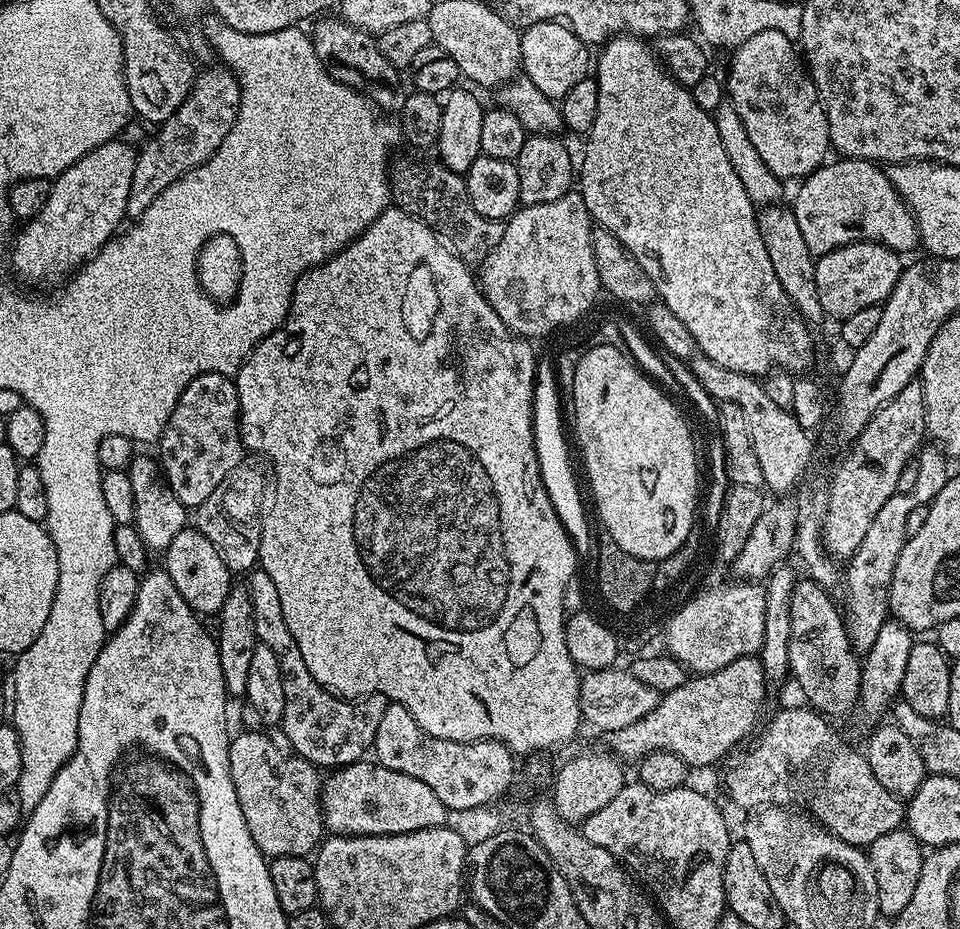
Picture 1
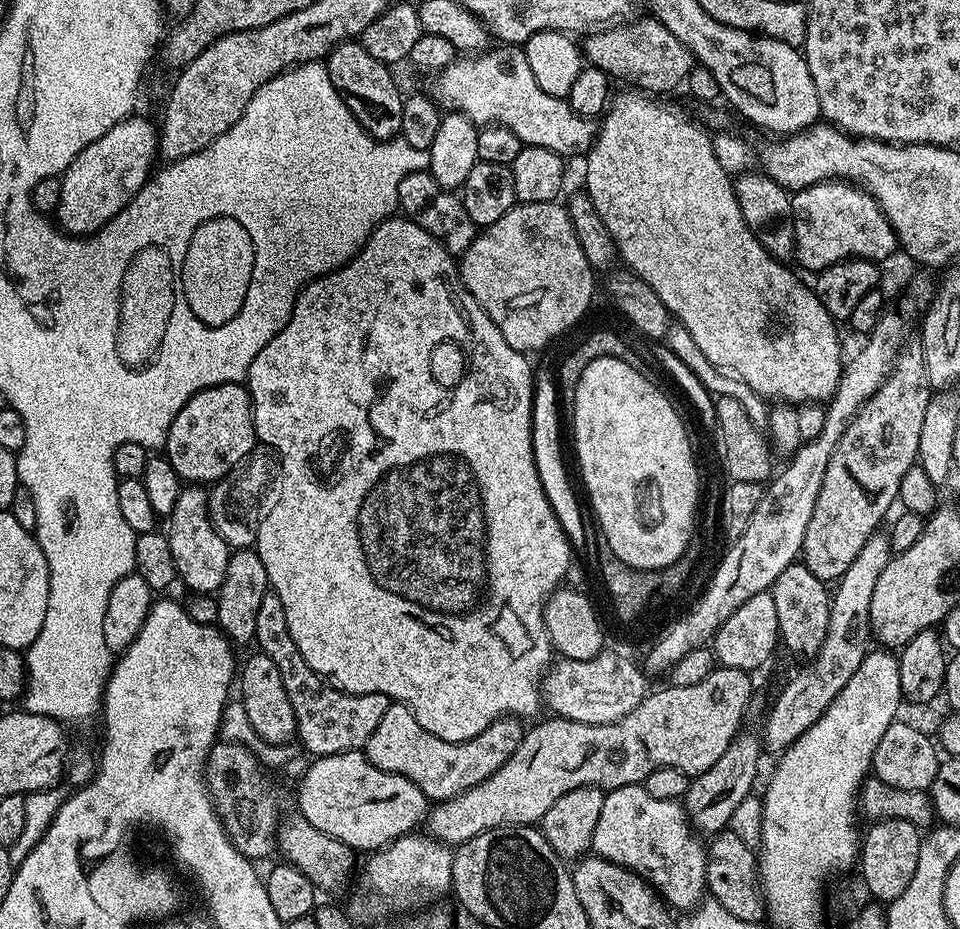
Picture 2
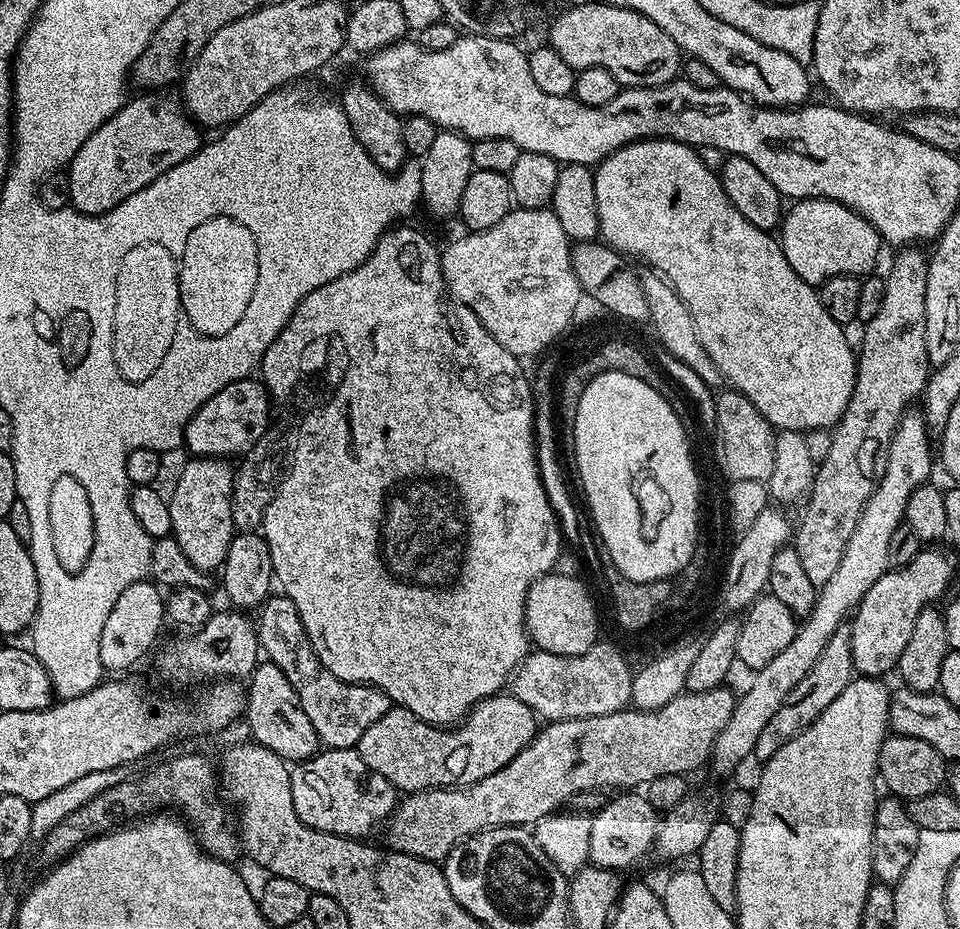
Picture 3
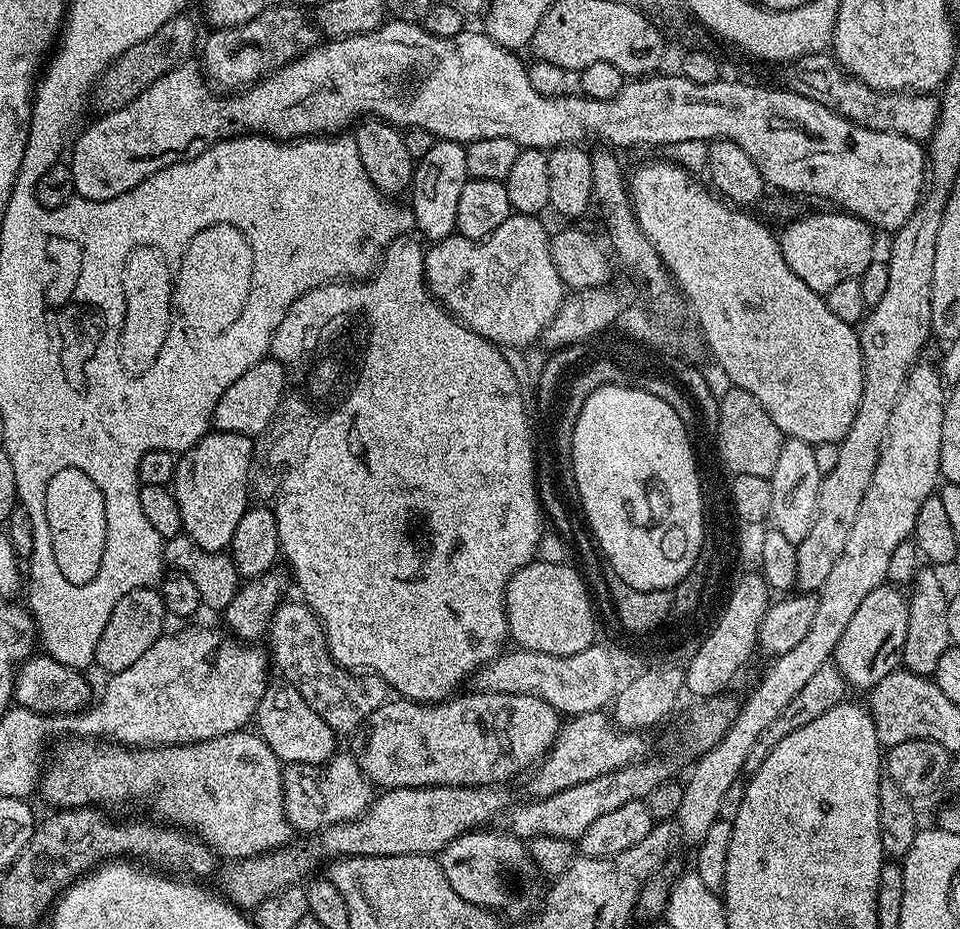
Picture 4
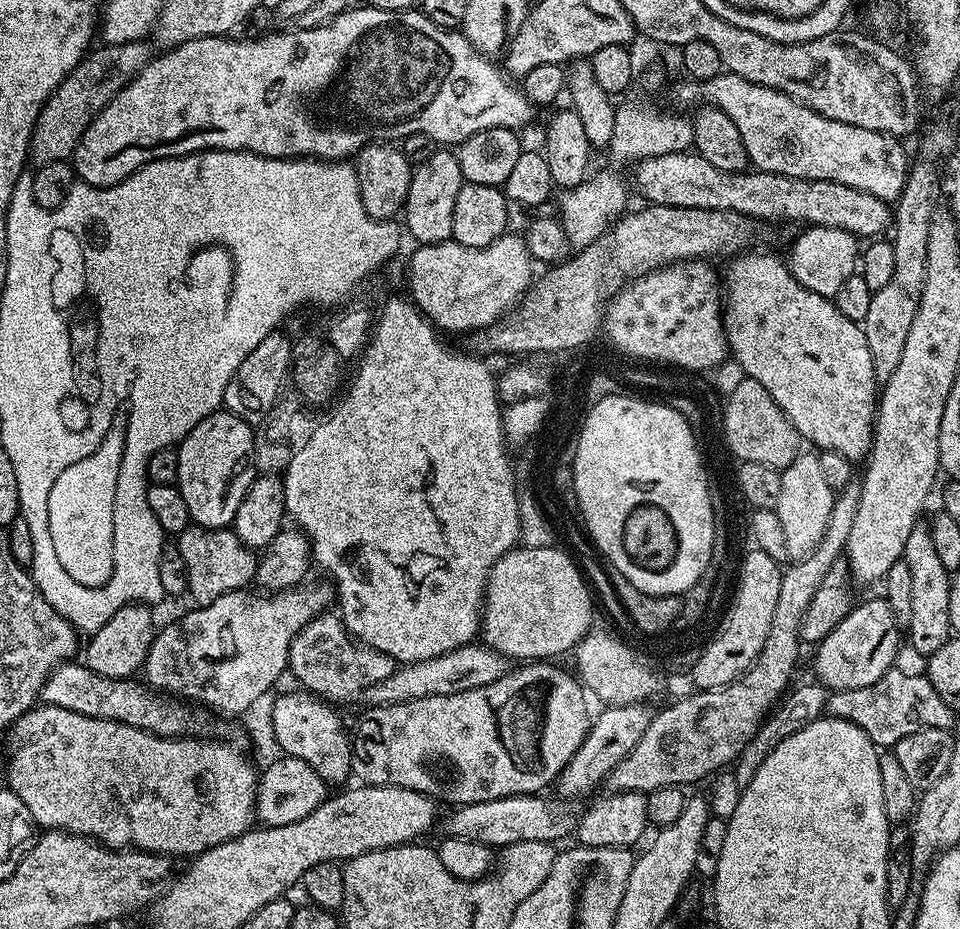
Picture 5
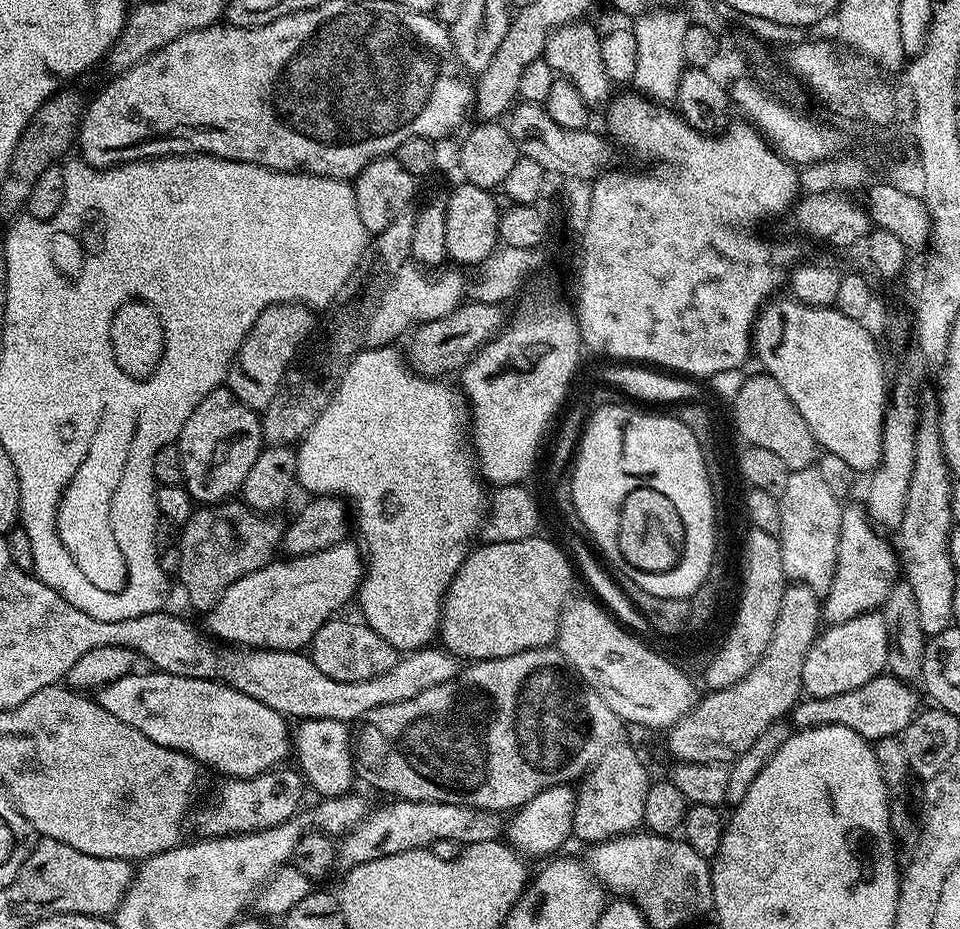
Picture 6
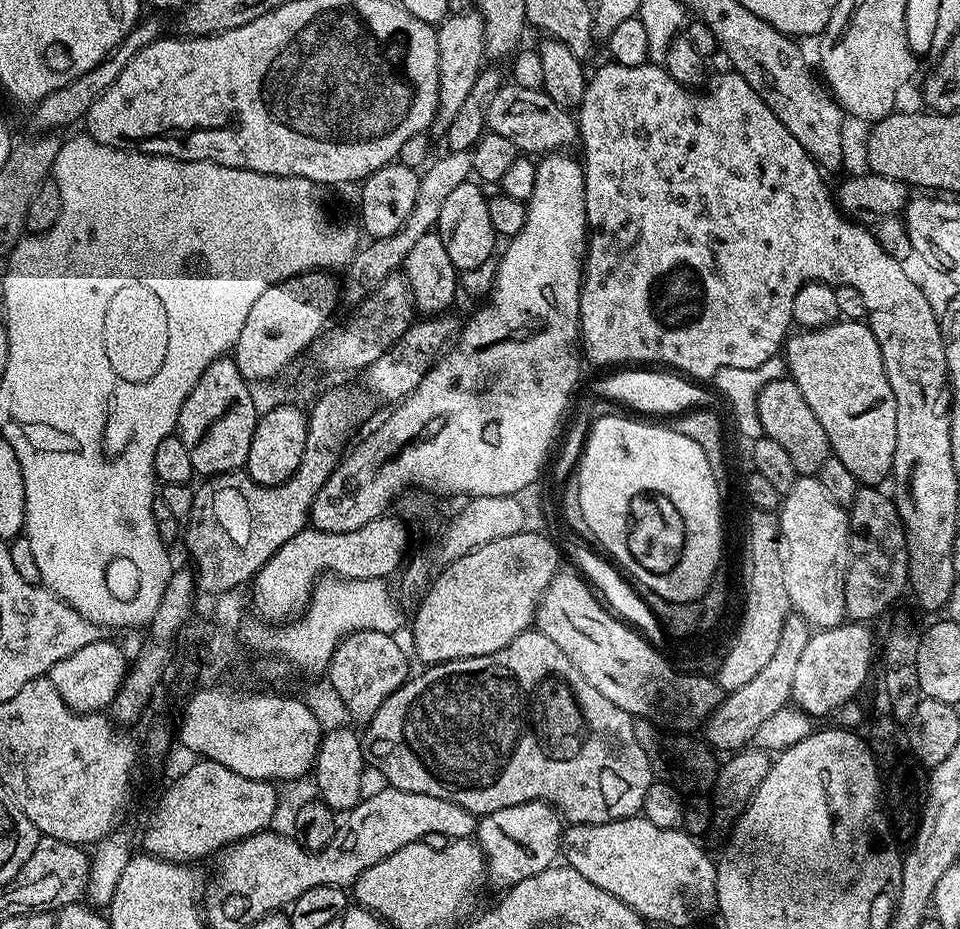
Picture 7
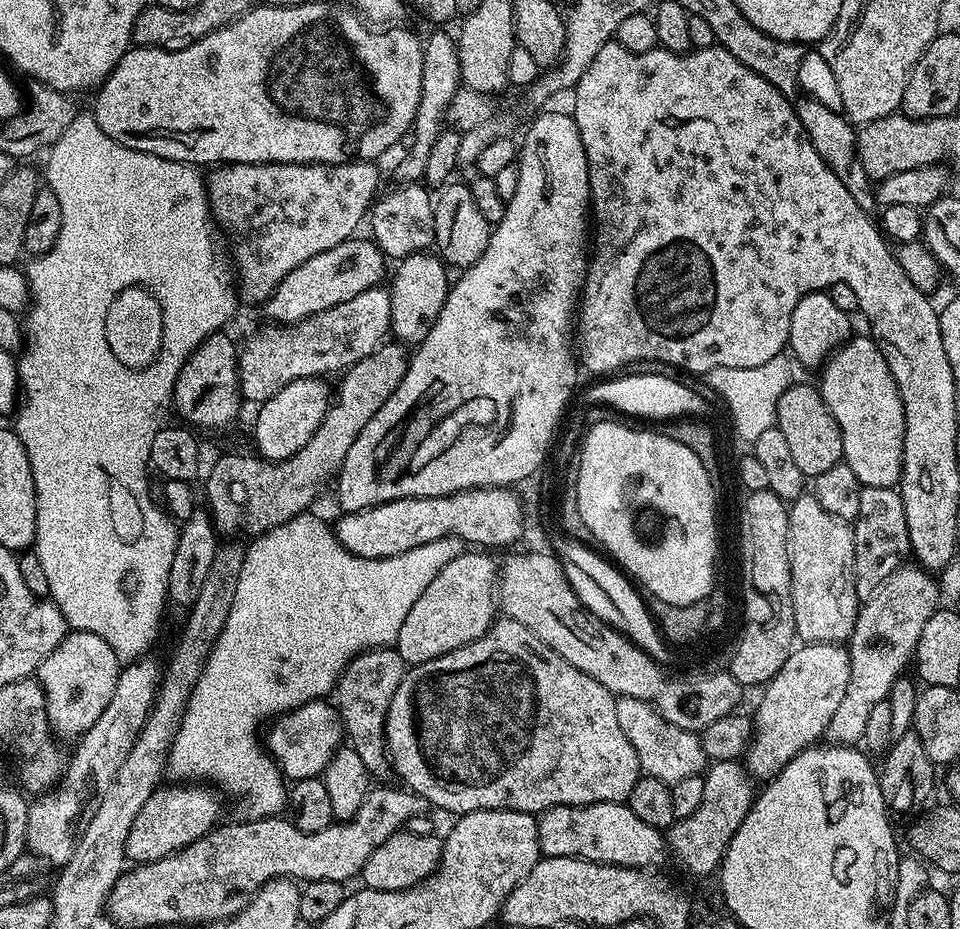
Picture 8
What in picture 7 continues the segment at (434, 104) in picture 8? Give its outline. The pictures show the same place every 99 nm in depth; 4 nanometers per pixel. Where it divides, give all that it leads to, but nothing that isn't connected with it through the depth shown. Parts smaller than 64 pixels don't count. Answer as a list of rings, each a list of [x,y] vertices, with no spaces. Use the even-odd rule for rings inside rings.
[[[469,10],[445,17],[437,27],[436,41],[439,52],[439,106],[430,130],[435,137],[443,137],[447,135],[462,103],[466,102],[466,97],[473,89],[486,60],[485,26],[481,14]]]

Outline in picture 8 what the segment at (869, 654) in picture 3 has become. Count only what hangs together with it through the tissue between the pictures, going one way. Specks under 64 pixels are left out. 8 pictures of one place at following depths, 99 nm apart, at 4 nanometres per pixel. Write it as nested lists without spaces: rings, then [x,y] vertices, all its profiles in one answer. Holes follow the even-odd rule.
[[[805,644],[793,647],[786,658],[782,670],[773,680],[763,685],[764,697],[756,708],[754,715],[754,731],[746,749],[746,767],[748,775],[757,781],[767,782],[779,774],[792,759],[813,747],[819,736],[823,737],[830,726],[830,718],[842,706],[842,698],[846,694],[846,685],[850,682],[850,658],[848,648],[844,644]]]

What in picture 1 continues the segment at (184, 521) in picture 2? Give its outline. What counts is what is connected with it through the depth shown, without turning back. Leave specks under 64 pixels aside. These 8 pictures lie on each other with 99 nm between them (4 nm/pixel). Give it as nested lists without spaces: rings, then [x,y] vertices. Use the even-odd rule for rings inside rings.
[[[195,526],[182,529],[174,534],[174,542],[170,542],[168,548],[163,549],[163,571],[170,574],[170,582],[178,586],[178,594],[192,607],[192,611],[201,617],[215,617],[222,610],[226,598],[232,593],[234,587],[234,574],[226,566],[222,554]]]

